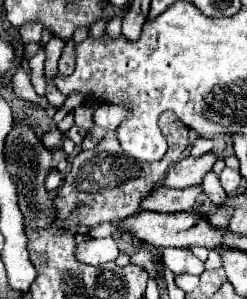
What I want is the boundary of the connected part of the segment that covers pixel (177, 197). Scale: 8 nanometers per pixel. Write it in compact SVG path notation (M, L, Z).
M200 185L188 187L184 191L170 191L168 187L156 187L140 201L140 209L158 211L158 213L192 211L196 205L196 197L200 193L202 193Z

